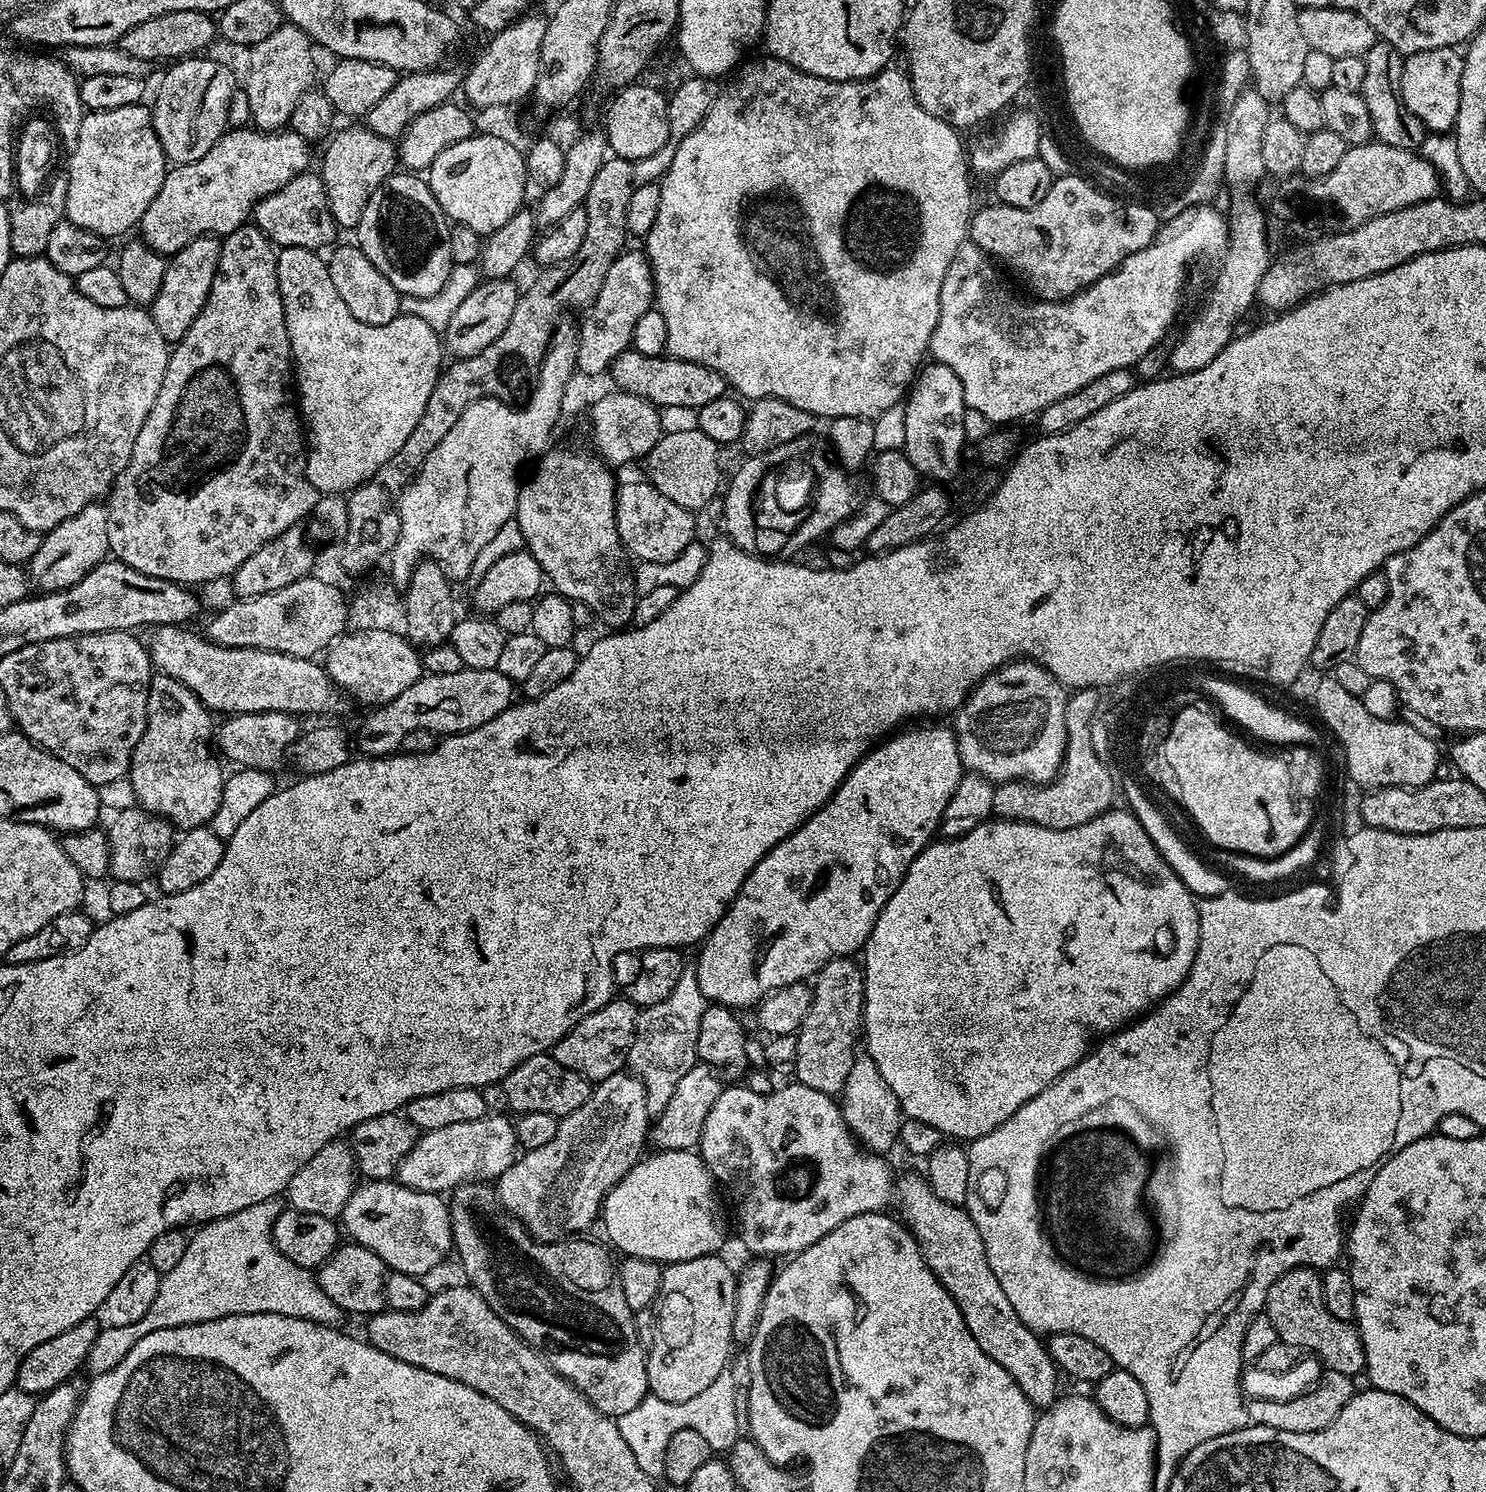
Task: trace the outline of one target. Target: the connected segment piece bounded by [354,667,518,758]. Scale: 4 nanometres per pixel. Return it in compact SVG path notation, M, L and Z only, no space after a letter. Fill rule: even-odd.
M473 668L462 669L458 674L424 674L414 686L402 690L398 698L390 702L373 707L372 712L360 724L360 733L354 736L354 744L361 748L365 757L390 756L400 752L402 738L410 734L410 730L425 728L437 734L455 734L457 732L469 732L486 722L490 718L498 718L508 708L512 707L518 696L517 685L506 674L502 674L497 668L490 670L474 670Z

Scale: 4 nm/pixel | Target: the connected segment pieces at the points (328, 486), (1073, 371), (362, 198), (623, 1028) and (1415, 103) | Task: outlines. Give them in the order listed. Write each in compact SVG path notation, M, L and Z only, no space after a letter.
M280 248L276 254L276 269L278 270L278 290L282 294L282 306L286 318L286 330L290 338L290 350L294 365L294 388L298 393L298 411L302 417L303 427L306 429L308 477L316 487L317 493L348 494L352 489L367 484L379 468L386 466L386 462L390 462L390 458L394 458L394 454L398 454L398 450L402 450L406 438L410 438L414 426L418 426L418 418L424 416L426 402L430 402L430 394L434 390L436 380L442 371L442 365L445 363L446 352L442 347L442 336L430 326L426 326L426 322L422 322L422 318L403 314L396 316L382 326L370 326L366 322L358 322L358 318L354 318L354 314L350 314L346 302L342 302L338 290L334 290L334 282L330 282L325 257L319 251L311 248Z
M1211 203L1199 204L1196 207L1184 207L1182 212L1172 220L1163 221L1159 225L1156 238L1150 246L1138 250L1138 254L1130 254L1130 258L1123 260L1119 268L1115 268L1098 282L1094 282L1089 288L1084 288L1076 295L1068 297L1067 300L1042 300L1039 298L1019 300L1000 281L1000 276L996 273L997 265L993 263L988 253L983 252L978 245L966 242L958 250L958 254L954 254L954 258L946 270L946 278L942 282L938 326L928 343L931 359L935 363L950 366L950 370L954 370L954 374L958 374L958 382L962 382L965 405L984 414L986 418L992 420L993 425L1008 426L1011 425L1008 424L1011 420L1020 420L1023 416L1035 417L1046 406L1050 406L1050 402L1058 402L1058 398L1066 398L1066 394L1074 394L1078 390L1082 390L1084 386L1090 386L1090 382L1094 382L1096 378L1102 378L1102 374L1110 374L1110 370L1118 370L1119 368L1131 369L1148 350L1159 345L1164 340L1163 336L1167 334L1168 327L1175 322L1176 315L1180 312L1180 291L1183 290L1184 279L1188 276L1188 264L1194 263L1203 252L1208 256L1219 257L1227 247L1228 225L1221 209L1219 212L1216 206Z
M360 126L333 131L324 146L324 161L318 167L318 175L324 180L330 210L341 229L355 229L362 218L362 210L366 210L366 202L370 202L370 194L397 171L397 145L374 134L367 126Z
M614 998L602 1010L596 1010L582 1022L578 1022L550 1050L551 1056L562 1066L582 1074L589 1082L610 1078L610 1074L625 1071L630 1046L636 1037L636 1026L640 1023L641 1009L627 998Z
M1455 47L1422 50L1412 56L1404 56L1400 98L1408 112L1421 120L1429 133L1448 134L1455 129L1460 109L1463 69L1463 55Z

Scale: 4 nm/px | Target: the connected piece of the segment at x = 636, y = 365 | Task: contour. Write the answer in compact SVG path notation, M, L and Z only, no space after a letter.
M634 350L623 352L612 363L610 377L617 389L629 392L638 398L646 398L661 410L667 408L692 408L698 410L706 406L706 402L714 402L714 398L722 398L726 394L726 381L721 372L715 372L701 364L689 360L677 360L667 354L663 356L647 356Z

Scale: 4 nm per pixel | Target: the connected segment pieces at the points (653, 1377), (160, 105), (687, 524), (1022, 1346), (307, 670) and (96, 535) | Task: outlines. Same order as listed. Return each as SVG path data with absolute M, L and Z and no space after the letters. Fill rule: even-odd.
M713 1254L702 1258L690 1258L677 1264L667 1265L660 1273L660 1291L656 1340L647 1353L648 1390L651 1395L662 1398L662 1402L686 1402L702 1394L714 1378L718 1378L729 1367L734 1341L734 1302L736 1301L737 1273L723 1260L723 1255Z
M197 54L191 58L177 60L164 72L160 80L160 89L156 92L156 101L151 101L154 134L162 146L165 157L173 165L198 162L214 142L229 131L228 111L230 98L237 91L238 80L224 64L216 60L203 60Z
M641 480L621 483L616 489L616 525L620 543L633 557L637 556L637 561L670 562L697 539L696 520L692 517L695 515L689 509L670 502L670 498L650 482Z
M923 1175L904 1176L901 1180L899 1177L894 1184L894 1196L898 1204L900 1200L899 1215L903 1223L918 1242L938 1282L942 1282L950 1298L954 1298L970 1334L974 1334L974 1342L982 1346L982 1354L994 1358L1002 1370L1012 1375L1033 1408L1049 1408L1058 1399L1056 1387L1061 1377L1057 1366L1045 1341L1018 1318L1014 1306L1010 1306L1010 1298L1006 1298L1002 1286L998 1286L998 1278L994 1278L994 1270L990 1270L990 1262L986 1262L982 1234L978 1234L978 1226L974 1226L967 1207L942 1202Z
M174 624L159 625L152 644L150 640L152 662L157 673L178 678L213 713L290 712L305 718L343 710L345 697L328 677L323 663L315 664L315 659L278 654L274 650L227 648L188 630Z
M100 502L87 504L77 516L66 518L49 532L43 533L38 554L27 565L26 571L31 583L36 584L41 593L57 592L69 588L79 582L87 572L94 570L101 562L109 559L108 539L106 538L106 518L108 517L105 505Z

